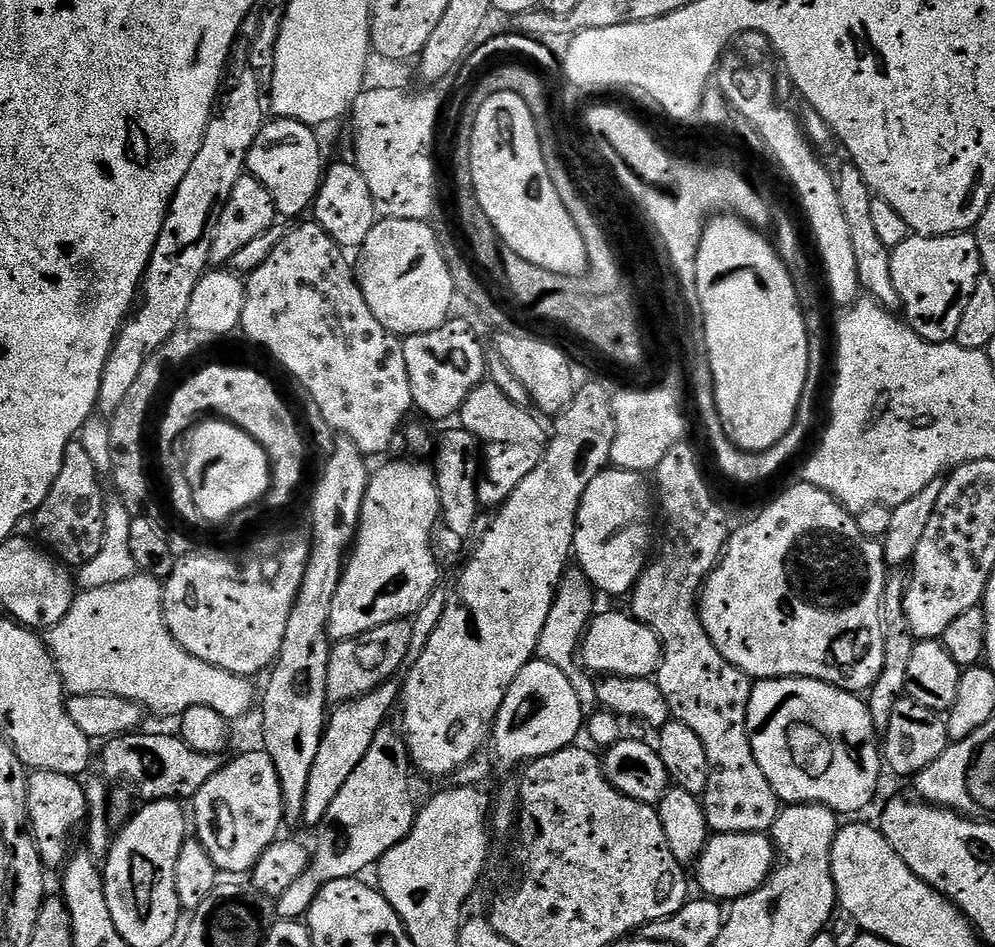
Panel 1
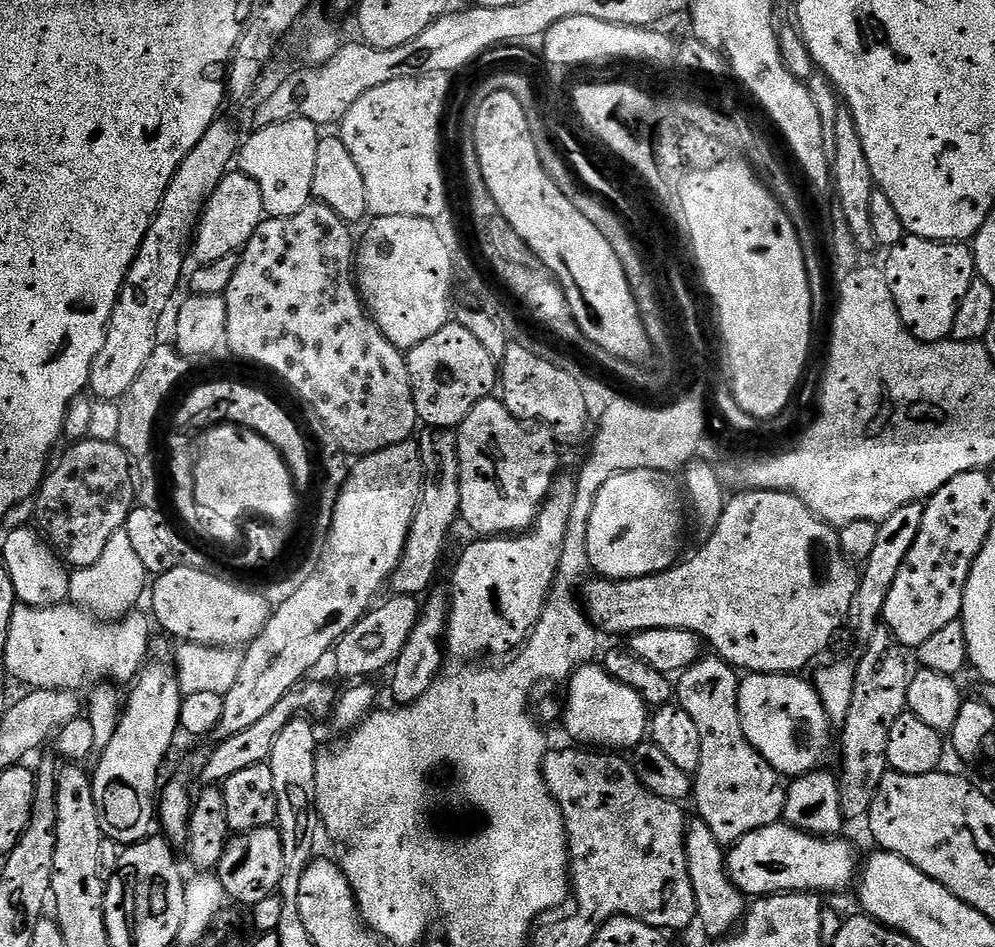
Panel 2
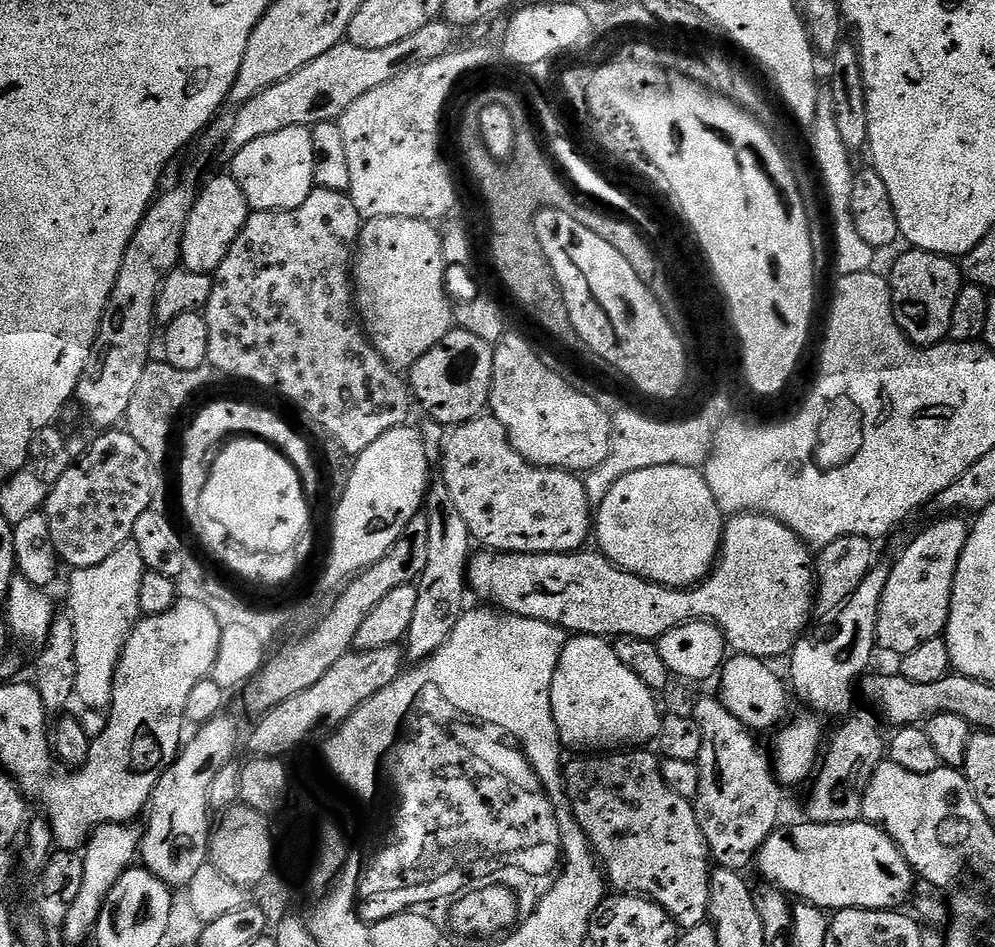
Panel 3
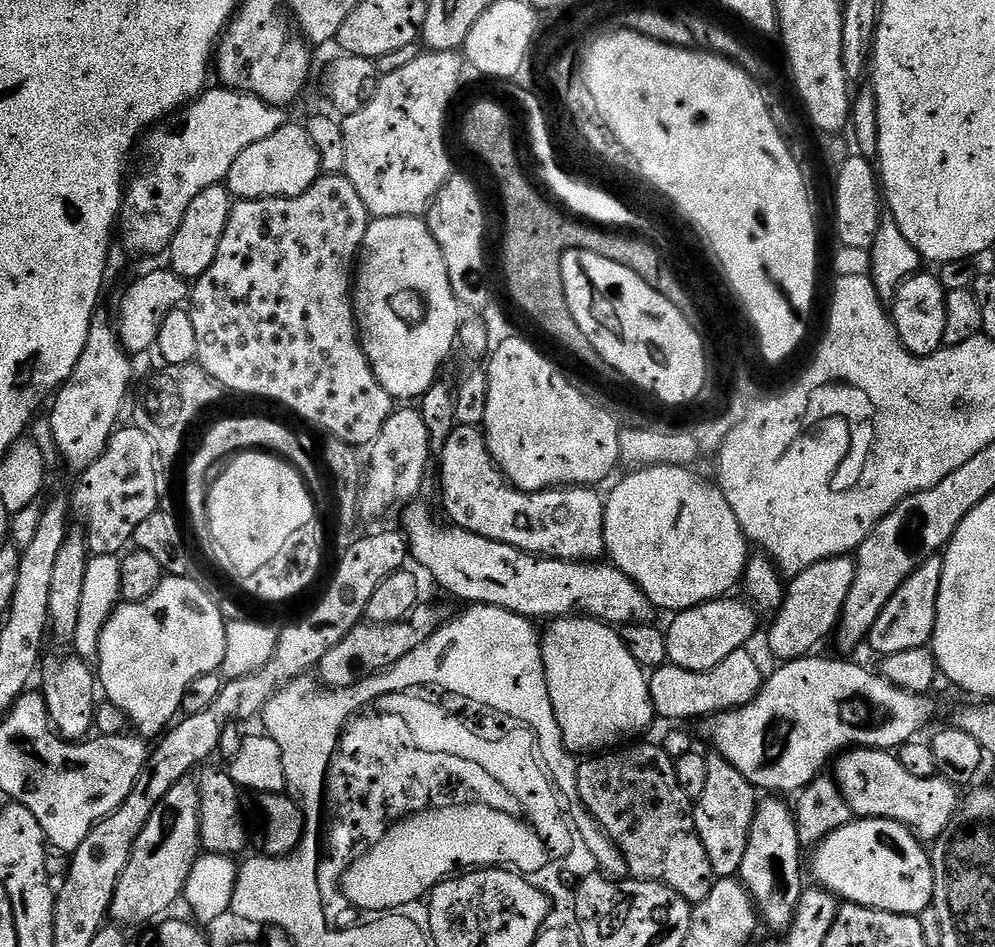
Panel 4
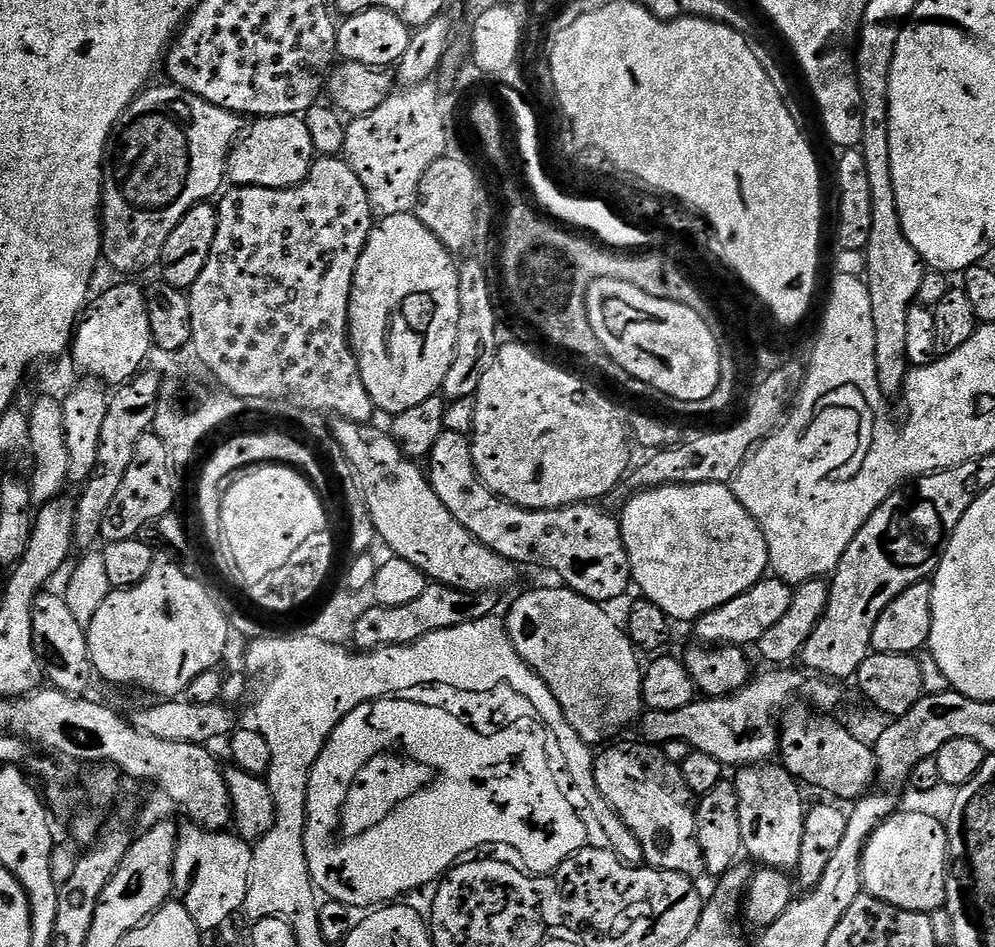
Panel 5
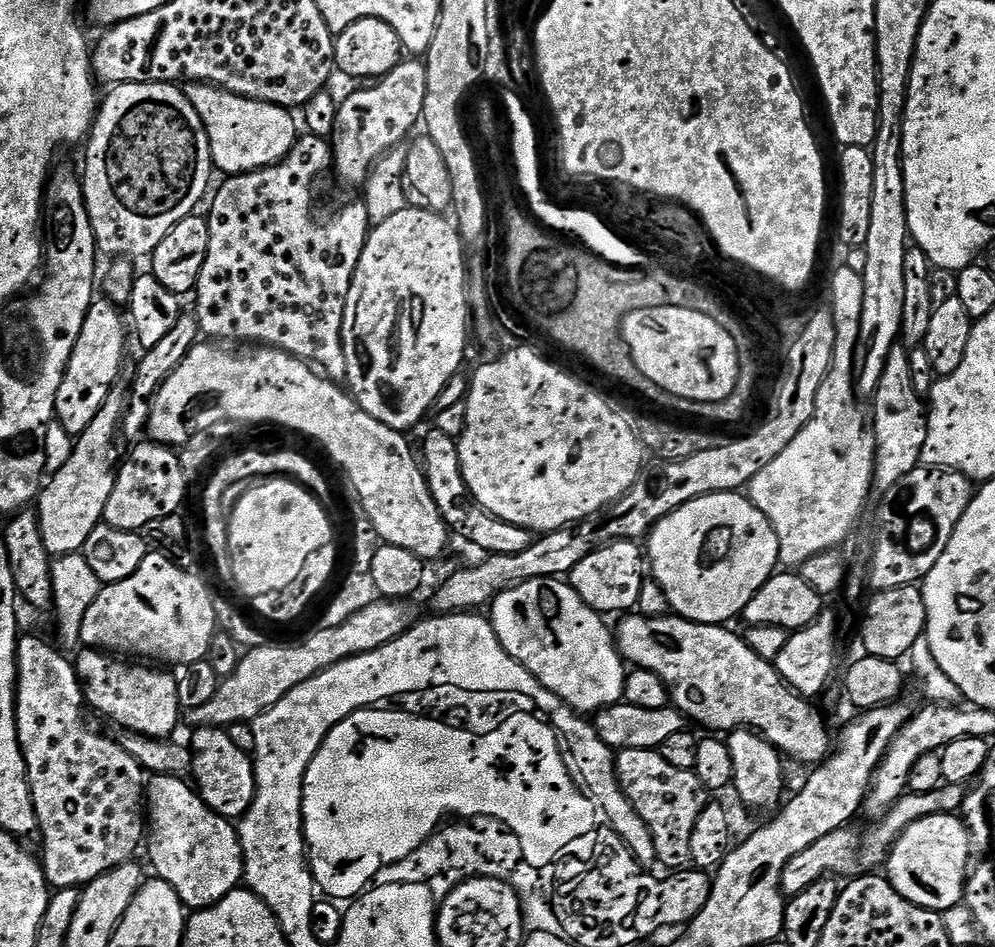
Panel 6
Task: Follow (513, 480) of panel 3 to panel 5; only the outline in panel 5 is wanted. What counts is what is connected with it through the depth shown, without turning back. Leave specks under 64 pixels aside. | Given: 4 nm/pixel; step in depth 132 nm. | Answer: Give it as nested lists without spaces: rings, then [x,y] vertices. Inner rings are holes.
[[[445,430],[434,442],[431,452],[426,457],[426,475],[428,483],[432,485],[434,494],[442,501],[442,506],[450,510],[455,520],[468,531],[482,546],[486,546],[494,554],[506,558],[511,564],[541,564],[552,572],[561,576],[563,583],[573,592],[593,600],[598,605],[608,606],[611,600],[624,596],[628,588],[633,587],[630,558],[626,554],[626,546],[622,542],[620,522],[615,515],[607,516],[602,509],[596,508],[595,503],[571,504],[565,508],[523,508],[512,504],[509,500],[501,500],[480,481],[476,473],[474,458],[472,457],[472,442],[468,436]]]

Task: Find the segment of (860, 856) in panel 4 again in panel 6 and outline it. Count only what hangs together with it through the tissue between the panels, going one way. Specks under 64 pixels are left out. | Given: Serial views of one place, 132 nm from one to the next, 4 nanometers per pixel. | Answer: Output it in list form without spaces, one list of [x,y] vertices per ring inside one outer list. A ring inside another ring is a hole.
[[[939,812],[906,826],[888,856],[886,875],[902,898],[942,914],[965,899],[973,856],[972,836],[963,819]]]

